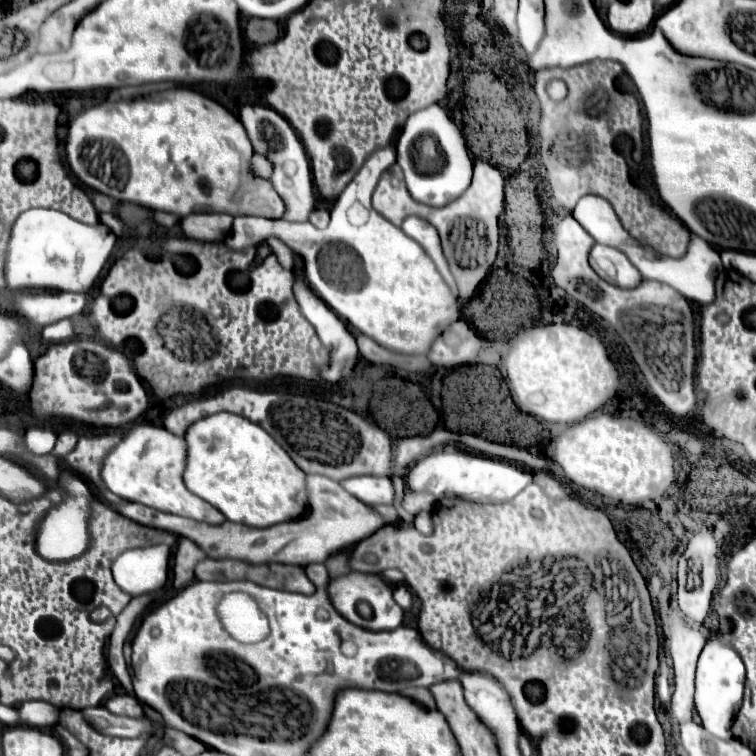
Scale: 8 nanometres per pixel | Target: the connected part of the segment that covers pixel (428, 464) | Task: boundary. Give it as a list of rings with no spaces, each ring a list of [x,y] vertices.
[[[434,450],[422,460],[418,460],[408,476],[406,476],[406,486],[412,492],[430,492],[436,498],[462,498],[468,502],[508,502],[512,500],[518,492],[522,492],[528,484],[532,482],[532,474],[524,472],[508,462],[502,460],[492,460],[484,456],[474,456],[466,452],[444,452],[444,450]]]

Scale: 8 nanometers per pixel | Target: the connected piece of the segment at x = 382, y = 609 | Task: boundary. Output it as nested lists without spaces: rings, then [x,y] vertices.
[[[350,572],[346,576],[340,576],[336,580],[330,580],[328,584],[328,596],[334,604],[334,608],[352,624],[372,630],[372,632],[384,632],[394,630],[402,624],[404,610],[394,602],[390,586],[376,574],[362,574],[362,572]]]

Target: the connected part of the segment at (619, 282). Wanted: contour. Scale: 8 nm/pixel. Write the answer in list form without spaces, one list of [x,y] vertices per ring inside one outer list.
[[[594,244],[590,250],[590,266],[606,282],[622,288],[634,288],[642,280],[640,272],[630,264],[630,260],[612,246]]]

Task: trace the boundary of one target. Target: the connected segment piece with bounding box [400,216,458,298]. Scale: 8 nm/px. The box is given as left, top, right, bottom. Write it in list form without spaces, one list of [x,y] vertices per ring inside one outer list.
[[[408,216],[408,218],[402,222],[400,228],[404,230],[406,236],[414,238],[414,240],[416,240],[424,250],[426,250],[426,254],[432,258],[432,262],[436,264],[438,272],[442,274],[444,282],[450,286],[450,290],[452,290],[454,296],[458,298],[456,282],[454,282],[454,278],[452,278],[450,270],[448,270],[448,262],[446,262],[446,258],[444,258],[444,254],[442,254],[440,238],[438,238],[436,228],[434,228],[432,224],[428,224],[428,222],[426,222],[424,218],[420,218],[420,216]]]

